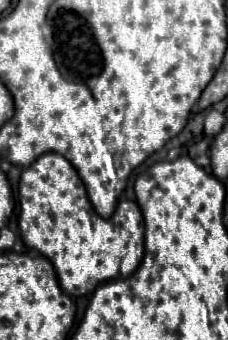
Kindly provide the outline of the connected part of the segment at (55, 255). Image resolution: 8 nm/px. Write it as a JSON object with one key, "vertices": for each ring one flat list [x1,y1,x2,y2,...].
{"vertices":[[59,153,41,155,21,173,19,231,27,247,51,259,59,285,69,297,85,297,103,281,125,279,139,267,145,253,139,205,123,199,111,219,97,217,75,167]]}

